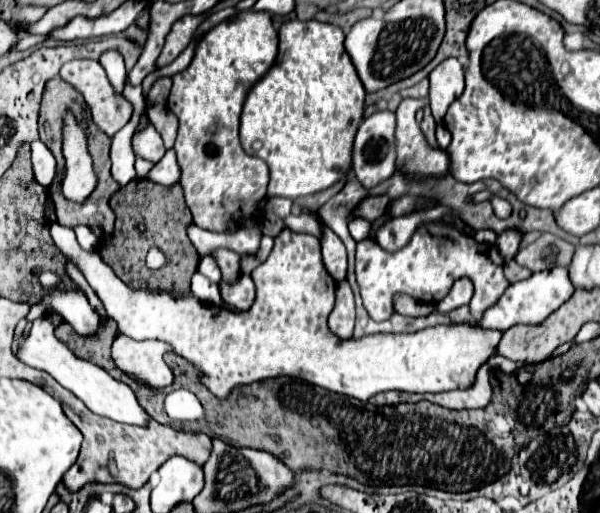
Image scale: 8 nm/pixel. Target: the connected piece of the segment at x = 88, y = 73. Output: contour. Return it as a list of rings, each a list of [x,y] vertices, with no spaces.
[[[75,60],[75,62],[67,62],[59,70],[59,76],[83,94],[87,106],[91,108],[93,122],[109,137],[112,137],[129,122],[133,113],[132,104],[124,96],[115,92],[115,88],[111,86],[105,70],[101,68],[101,64],[97,60]]]

